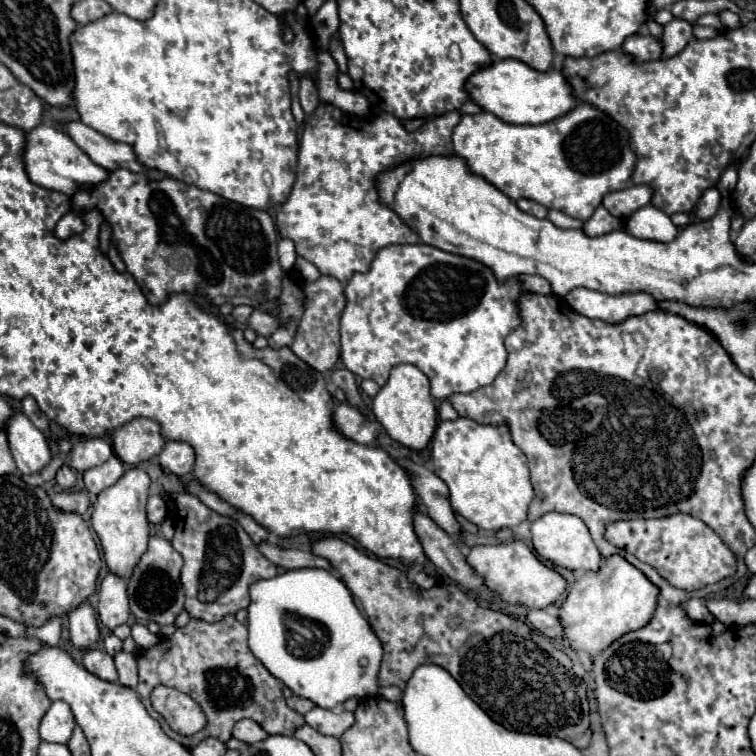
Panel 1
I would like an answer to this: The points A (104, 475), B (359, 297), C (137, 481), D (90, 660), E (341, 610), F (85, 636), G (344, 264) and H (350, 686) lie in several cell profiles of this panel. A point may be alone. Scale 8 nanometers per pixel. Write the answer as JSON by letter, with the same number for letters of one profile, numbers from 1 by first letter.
{"A":1,"B":2,"C":3,"D":4,"E":5,"F":6,"G":7,"H":5}

